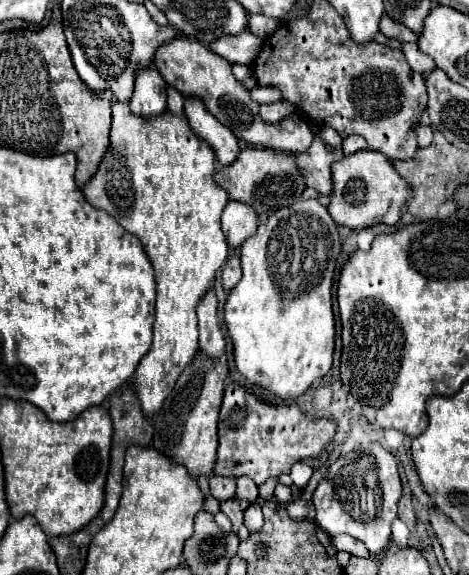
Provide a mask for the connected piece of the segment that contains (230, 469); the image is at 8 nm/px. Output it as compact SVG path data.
M230 383L224 393L218 423L218 461L216 475L250 477L262 485L270 477L290 473L296 461L318 457L320 451L334 441L336 421L332 417L310 417L298 405L274 405L262 401L252 391Z

